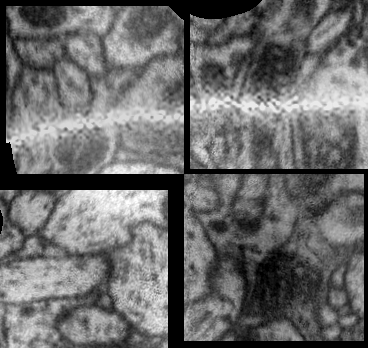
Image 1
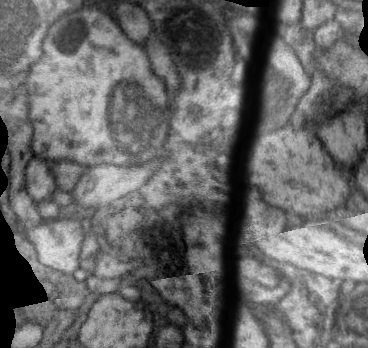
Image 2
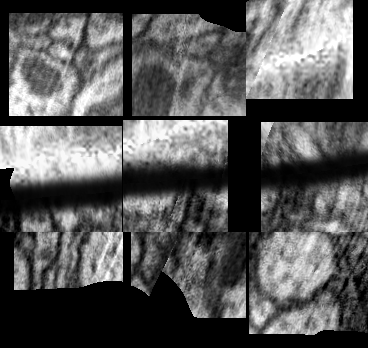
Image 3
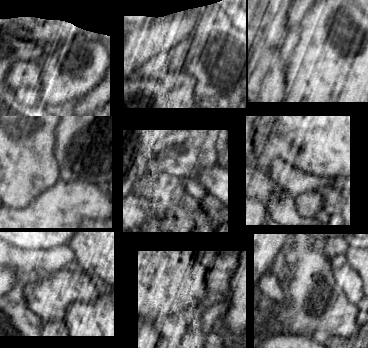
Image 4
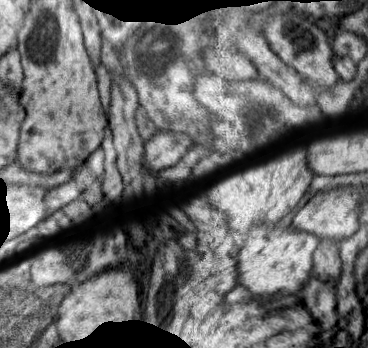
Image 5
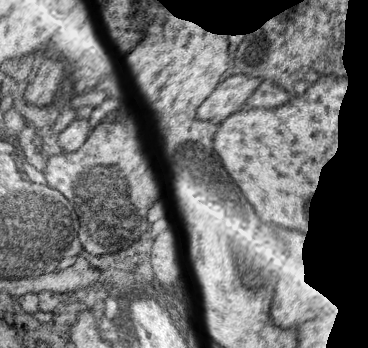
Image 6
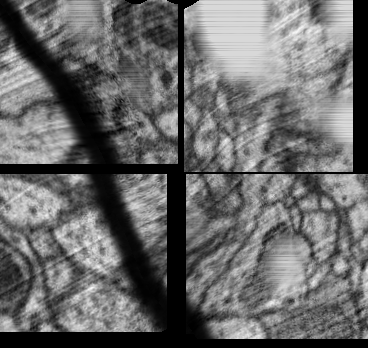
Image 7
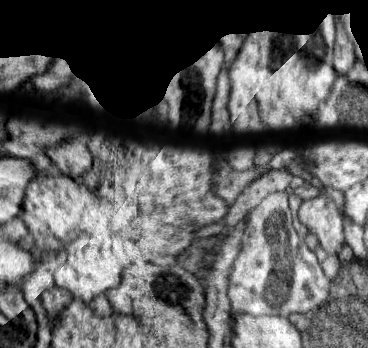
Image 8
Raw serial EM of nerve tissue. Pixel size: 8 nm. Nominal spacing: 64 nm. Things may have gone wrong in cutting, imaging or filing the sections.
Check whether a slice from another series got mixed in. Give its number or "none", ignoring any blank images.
6

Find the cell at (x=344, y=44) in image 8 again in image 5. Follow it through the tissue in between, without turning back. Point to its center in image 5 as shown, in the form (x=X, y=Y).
(x=10, y=71)

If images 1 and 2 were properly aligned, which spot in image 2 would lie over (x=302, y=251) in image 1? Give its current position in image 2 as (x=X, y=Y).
(x=132, y=214)

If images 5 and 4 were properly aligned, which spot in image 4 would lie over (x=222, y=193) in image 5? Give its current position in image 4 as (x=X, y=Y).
(x=187, y=268)

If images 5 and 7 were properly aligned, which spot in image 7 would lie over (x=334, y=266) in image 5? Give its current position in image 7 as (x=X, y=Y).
(x=40, y=265)

